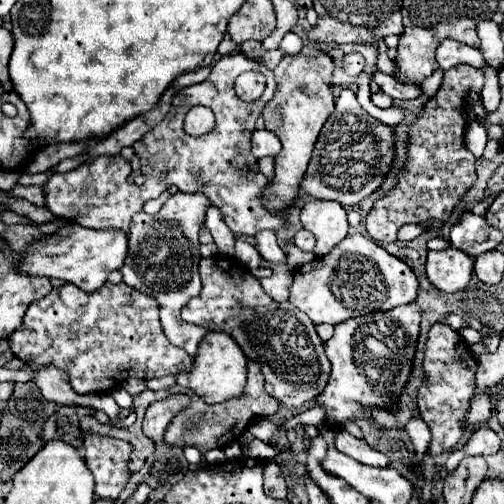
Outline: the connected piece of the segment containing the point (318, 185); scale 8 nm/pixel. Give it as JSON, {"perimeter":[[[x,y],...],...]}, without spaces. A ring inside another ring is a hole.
{"perimeter":[[[342,89],[336,109],[324,123],[316,141],[310,167],[302,181],[302,191],[316,199],[338,201],[342,207],[354,207],[376,193],[394,161],[394,129],[370,117],[358,103],[356,93]],[[390,145],[390,149],[388,149]]]}

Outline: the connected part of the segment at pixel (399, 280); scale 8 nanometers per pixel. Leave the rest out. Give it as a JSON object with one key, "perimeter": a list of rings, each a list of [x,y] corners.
{"perimeter":[[[352,233],[346,235],[328,255],[316,257],[296,269],[288,301],[304,311],[316,325],[338,325],[352,317],[412,303],[416,291],[418,279],[402,259],[390,255],[362,233]]]}

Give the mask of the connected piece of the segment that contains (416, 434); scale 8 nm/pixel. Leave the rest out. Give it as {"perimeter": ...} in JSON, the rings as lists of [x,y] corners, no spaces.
{"perimeter":[[[420,417],[410,419],[410,421],[406,423],[406,433],[408,433],[414,449],[416,449],[416,451],[418,451],[418,449],[424,449],[424,453],[426,453],[426,449],[428,449],[428,445],[430,445],[430,429],[428,429],[428,425],[424,423],[424,419],[420,419]]]}

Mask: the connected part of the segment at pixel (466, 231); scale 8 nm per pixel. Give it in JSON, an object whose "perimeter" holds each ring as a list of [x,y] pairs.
{"perimeter":[[[466,211],[462,213],[460,221],[452,227],[450,241],[456,249],[468,253],[470,257],[478,257],[486,251],[494,251],[502,243],[502,235],[500,231],[490,227],[484,217]]]}

